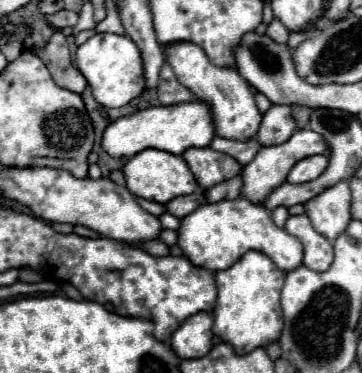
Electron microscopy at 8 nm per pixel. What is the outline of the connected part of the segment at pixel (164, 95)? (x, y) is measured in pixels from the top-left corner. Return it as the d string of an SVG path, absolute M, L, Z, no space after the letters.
M164 64L162 66L162 72L160 72L160 84L158 84L158 100L162 104L178 104L178 102L190 102L194 100L194 94L182 86L178 82L178 78L174 76L170 64Z

